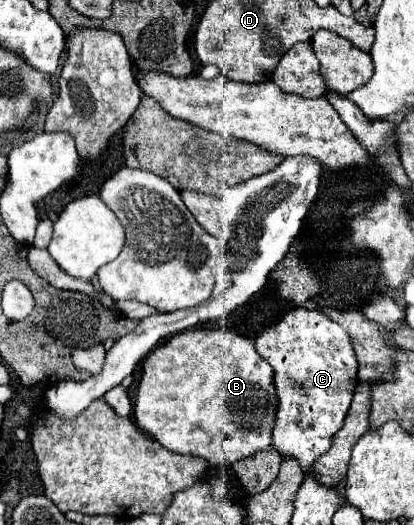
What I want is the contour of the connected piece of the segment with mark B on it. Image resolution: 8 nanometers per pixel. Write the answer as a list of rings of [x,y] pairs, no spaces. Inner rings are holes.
[[[190,329],[190,331],[182,331],[174,337],[170,337],[166,343],[158,345],[144,361],[142,365],[144,373],[142,373],[142,381],[138,385],[138,395],[136,395],[136,405],[134,405],[134,419],[136,425],[150,433],[154,439],[158,439],[158,443],[170,451],[178,451],[178,453],[188,453],[188,455],[198,455],[202,459],[206,459],[212,465],[232,465],[236,461],[240,461],[242,457],[248,457],[250,453],[256,453],[258,449],[264,449],[270,445],[270,427],[274,427],[274,413],[276,413],[276,389],[274,389],[274,371],[272,367],[266,363],[266,359],[262,359],[256,349],[254,349],[254,341],[248,337],[242,337],[234,331],[228,329]]]

